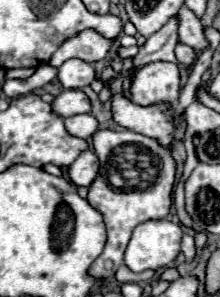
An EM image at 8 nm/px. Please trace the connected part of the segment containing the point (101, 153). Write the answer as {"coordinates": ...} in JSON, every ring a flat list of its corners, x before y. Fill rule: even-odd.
{"coordinates":[[98,130,92,136,94,152,100,160,100,174,88,188,88,202,104,216,108,240,104,252,90,268,94,278,114,276,124,262,124,250,132,236,132,230,148,220,164,220,172,208,172,190,176,164,170,150,162,148,156,140,132,130],[122,176,126,184,116,188,110,178]]}

